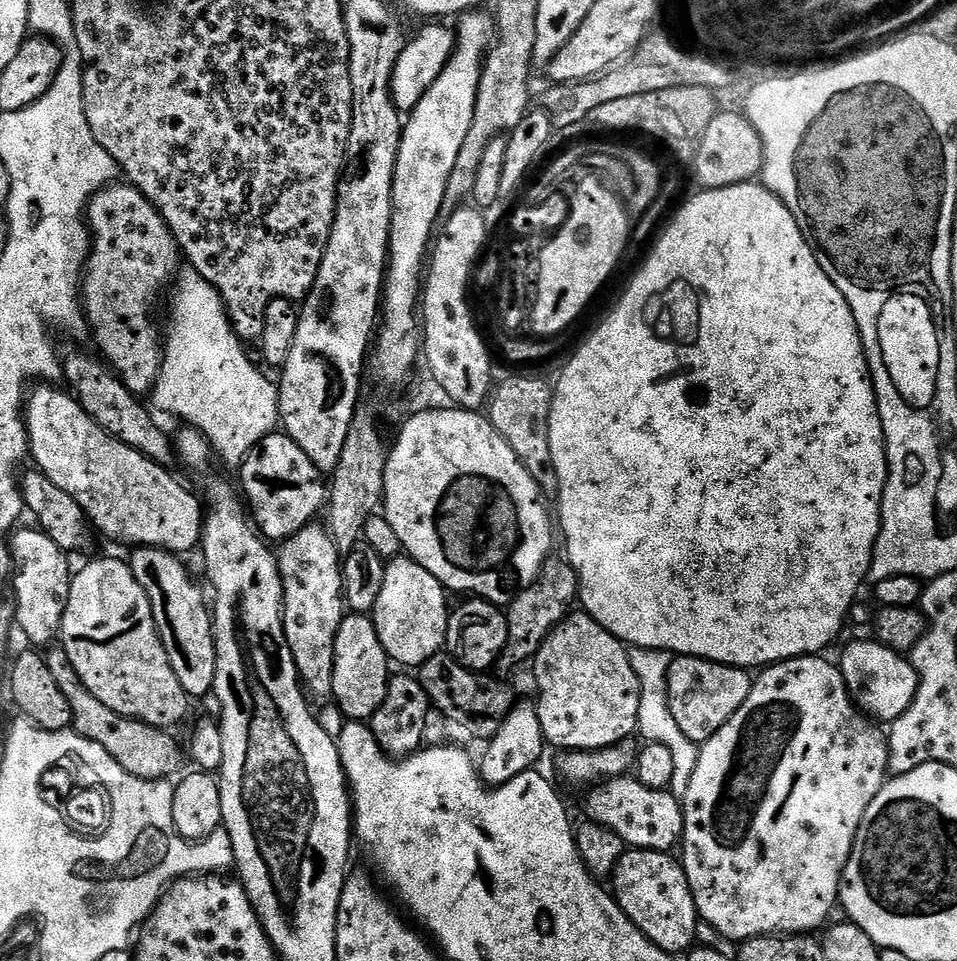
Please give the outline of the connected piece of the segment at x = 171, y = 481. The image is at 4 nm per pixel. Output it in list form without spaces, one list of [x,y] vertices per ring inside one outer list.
[[[48,382],[33,387],[22,409],[35,467],[55,486],[70,494],[81,507],[87,523],[108,540],[162,548],[173,554],[185,554],[195,544],[197,547],[202,540],[205,513],[195,494],[187,492],[167,467],[155,464],[138,450],[106,434],[106,430],[82,410],[71,391],[56,387],[60,386]]]

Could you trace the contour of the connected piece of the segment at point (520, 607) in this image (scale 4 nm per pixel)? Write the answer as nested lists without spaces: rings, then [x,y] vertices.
[[[549,558],[542,566],[539,578],[529,588],[519,589],[511,604],[507,605],[508,641],[502,653],[503,659],[512,664],[531,661],[549,633],[573,611],[577,600],[578,585],[572,565],[564,558]]]

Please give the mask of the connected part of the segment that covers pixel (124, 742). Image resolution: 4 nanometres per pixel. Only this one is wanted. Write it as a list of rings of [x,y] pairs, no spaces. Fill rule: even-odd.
[[[63,646],[49,647],[46,659],[54,683],[62,689],[66,702],[70,702],[71,729],[74,732],[98,742],[127,773],[134,774],[137,779],[167,780],[175,777],[175,772],[180,768],[180,746],[171,736],[171,731],[132,720],[129,716],[119,716],[114,710],[110,710],[110,706],[102,706],[102,702],[98,702],[98,698],[94,698],[94,694],[86,690],[74,666],[70,666]]]

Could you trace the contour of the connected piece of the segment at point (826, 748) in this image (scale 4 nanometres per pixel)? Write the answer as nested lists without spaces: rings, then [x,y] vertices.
[[[820,654],[797,656],[795,660],[781,660],[780,663],[765,667],[755,677],[750,694],[742,706],[710,738],[699,745],[700,756],[694,766],[694,774],[688,783],[688,789],[682,793],[684,810],[684,835],[682,837],[682,867],[688,879],[688,888],[696,903],[699,919],[720,934],[725,941],[743,942],[753,940],[755,936],[775,936],[777,934],[812,934],[825,927],[830,908],[838,904],[840,876],[850,858],[858,826],[866,806],[882,790],[888,771],[888,744],[883,731],[861,712],[852,702],[848,688],[839,667]]]

